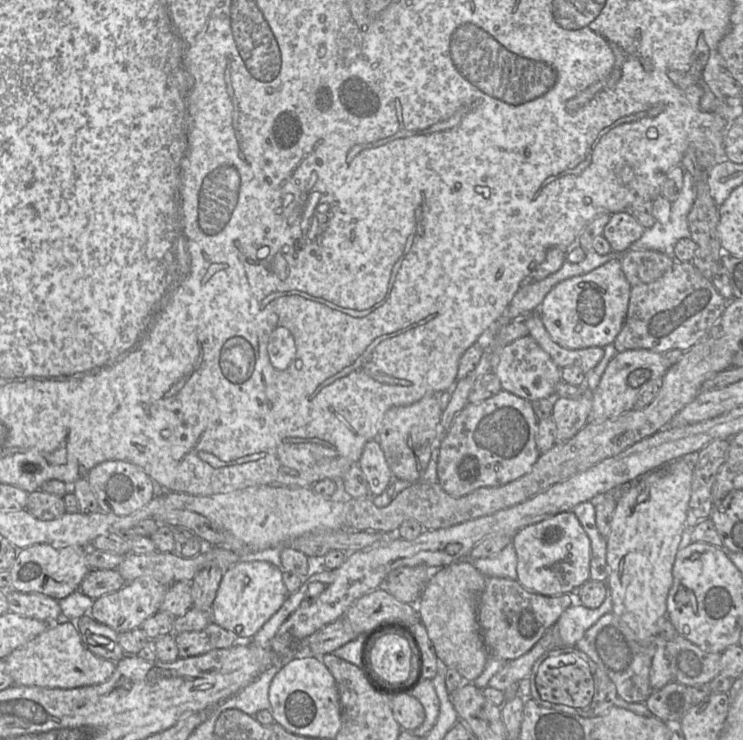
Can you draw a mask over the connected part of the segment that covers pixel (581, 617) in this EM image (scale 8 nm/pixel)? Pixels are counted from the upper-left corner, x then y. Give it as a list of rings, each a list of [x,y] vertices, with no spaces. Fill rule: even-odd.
[[[609,590],[604,602],[598,608],[588,608],[575,601],[562,613],[556,623],[562,644],[576,646],[585,632],[603,615],[612,612],[612,609],[613,601]]]

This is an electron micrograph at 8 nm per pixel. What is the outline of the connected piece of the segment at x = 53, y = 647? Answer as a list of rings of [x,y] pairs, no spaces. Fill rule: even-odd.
[[[61,618],[5,658],[13,685],[70,689],[101,684],[112,676],[116,663],[96,656],[86,647],[75,622]]]

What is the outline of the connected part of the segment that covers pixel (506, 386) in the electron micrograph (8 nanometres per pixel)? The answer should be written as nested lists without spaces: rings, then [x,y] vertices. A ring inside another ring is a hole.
[[[530,335],[520,337],[502,348],[493,373],[499,378],[503,390],[530,402],[554,398],[555,386],[561,381],[561,368]]]

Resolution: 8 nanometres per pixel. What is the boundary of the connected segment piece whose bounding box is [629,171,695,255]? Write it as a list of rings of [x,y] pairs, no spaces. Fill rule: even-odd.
[[[684,171],[683,185],[678,198],[671,202],[670,213],[666,222],[656,221],[650,228],[644,229],[642,236],[633,242],[630,250],[655,250],[666,255],[672,255],[675,244],[681,238],[690,238],[687,216],[695,198],[694,181],[689,172]]]

